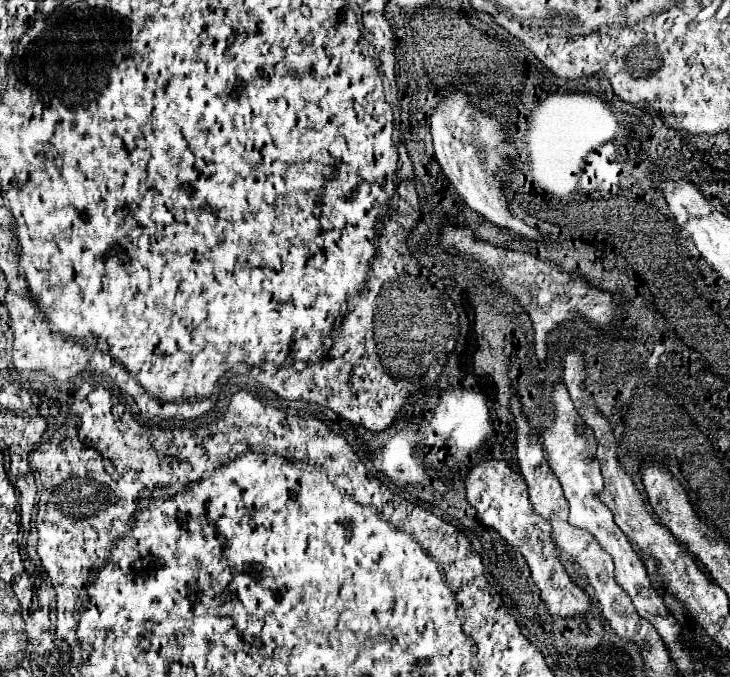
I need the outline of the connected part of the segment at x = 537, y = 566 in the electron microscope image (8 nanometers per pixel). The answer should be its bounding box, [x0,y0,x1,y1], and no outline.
[464,458,590,618]

